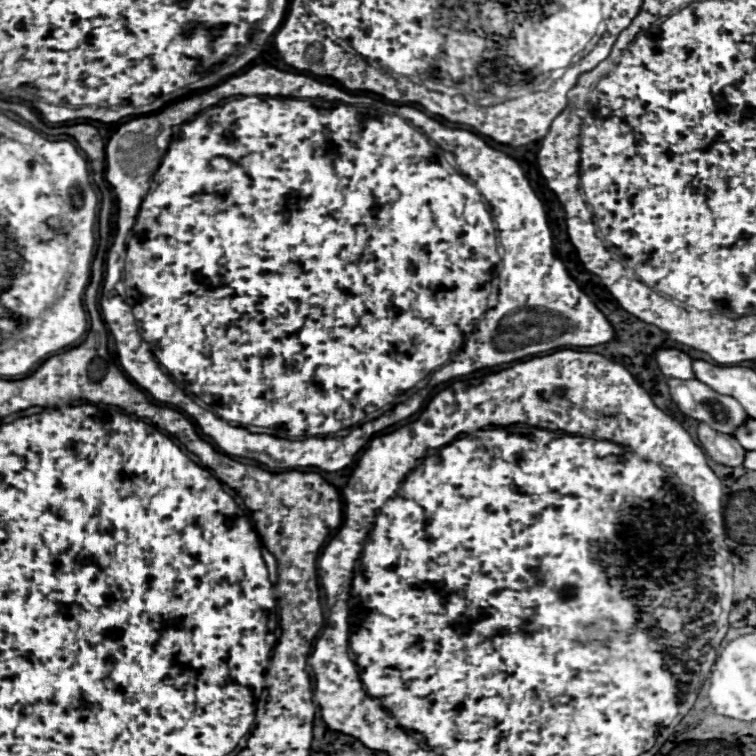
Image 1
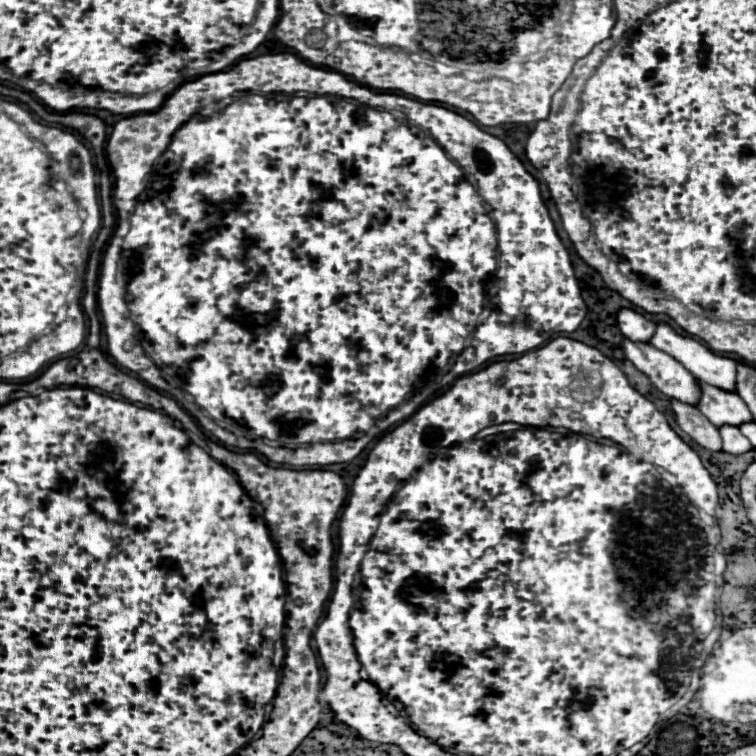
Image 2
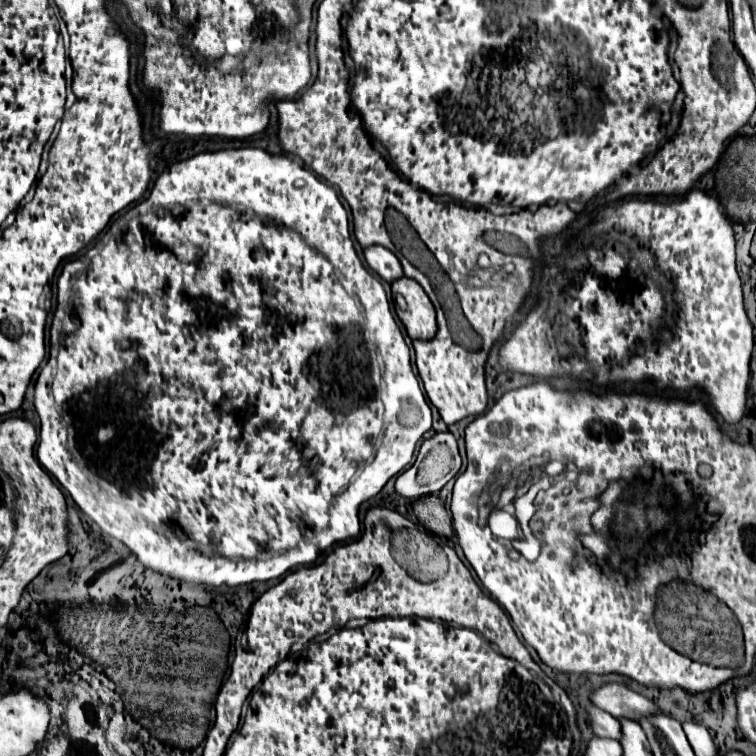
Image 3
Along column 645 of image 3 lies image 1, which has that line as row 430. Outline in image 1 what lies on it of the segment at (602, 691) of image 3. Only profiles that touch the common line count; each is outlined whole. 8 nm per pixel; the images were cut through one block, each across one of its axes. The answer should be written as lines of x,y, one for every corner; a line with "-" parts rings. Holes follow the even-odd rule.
704,422
698,424
698,442
704,448
704,452
718,464
734,468
734,466
742,466
744,462
746,450
740,448
740,444
732,440
732,436
716,432

